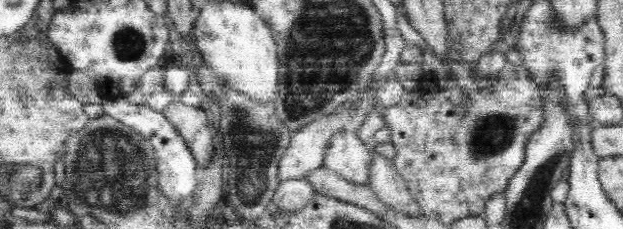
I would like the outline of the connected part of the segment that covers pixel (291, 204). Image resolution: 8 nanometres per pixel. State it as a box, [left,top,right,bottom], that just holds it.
[272,178,315,211]

